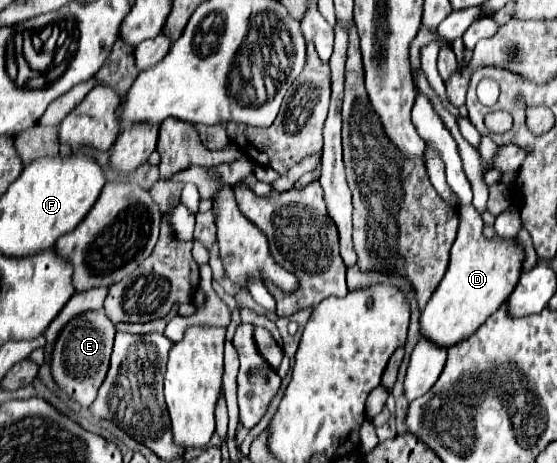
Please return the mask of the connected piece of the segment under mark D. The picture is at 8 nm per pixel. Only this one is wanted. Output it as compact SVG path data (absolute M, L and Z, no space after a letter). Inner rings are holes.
M461 205L459 213L461 225L451 247L447 273L421 315L421 335L429 337L441 347L451 347L453 343L473 335L485 323L485 319L509 299L521 277L525 261L525 251L517 239L483 237L483 219L473 205Z

